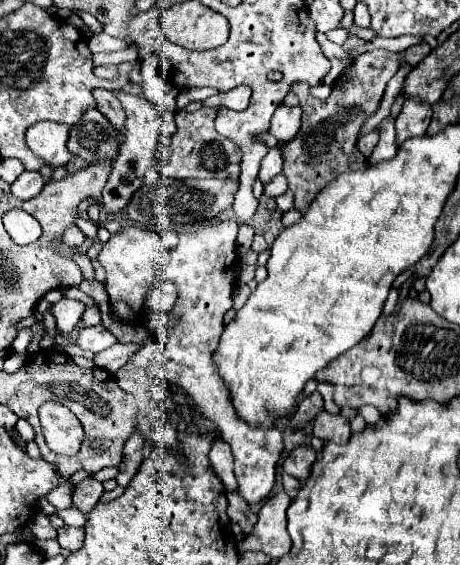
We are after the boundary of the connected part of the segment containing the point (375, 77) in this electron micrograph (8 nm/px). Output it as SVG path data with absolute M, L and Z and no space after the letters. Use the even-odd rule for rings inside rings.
M424 42L406 49L402 57L398 53L388 53L384 49L364 53L352 61L352 65L346 69L344 75L340 75L336 79L332 93L326 101L312 97L308 91L308 83L292 85L292 91L300 99L302 111L306 111L302 129L290 143L286 143L282 147L284 169L286 169L284 175L286 175L290 191L296 197L294 199L296 209L300 209L304 213L306 207L314 201L314 199L310 199L310 187L326 187L344 171L366 169L366 157L356 147L356 137L358 137L360 127L380 107L380 99L384 95L386 83L388 83L388 79L392 79L392 75L396 75L402 59L410 67L416 67L416 63L420 63L430 51L429 44Z

